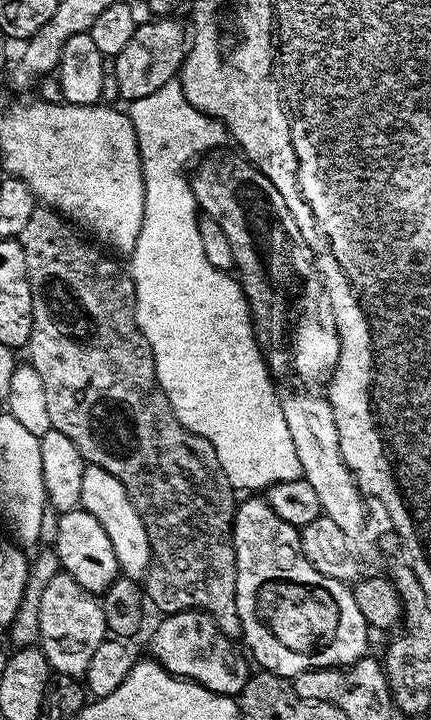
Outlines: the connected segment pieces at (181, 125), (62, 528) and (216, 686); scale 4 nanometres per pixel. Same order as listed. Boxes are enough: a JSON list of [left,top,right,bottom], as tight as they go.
[[130,82,302,494],[54,508,122,594],[151,612,250,697]]

